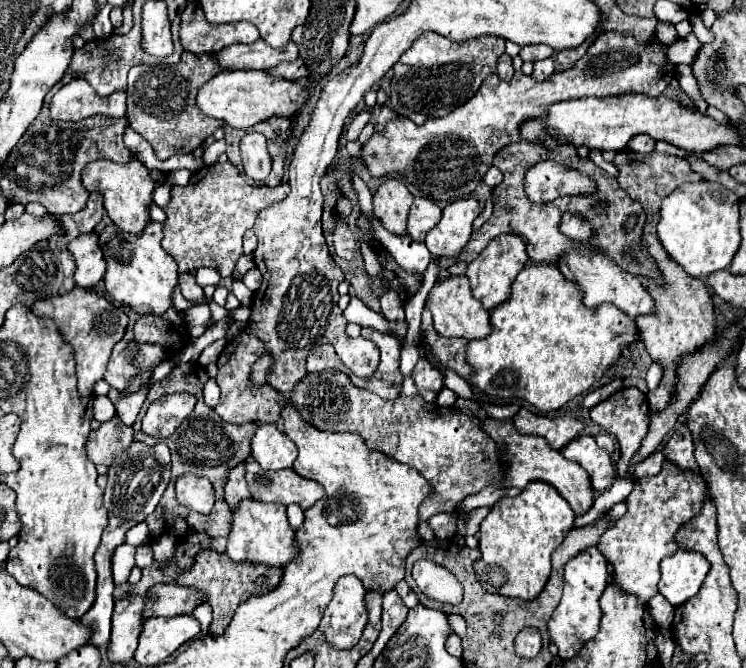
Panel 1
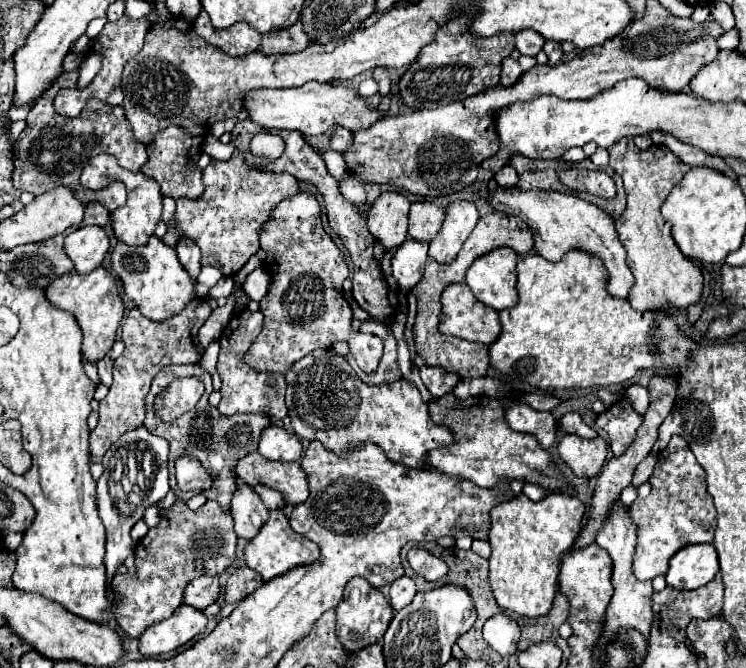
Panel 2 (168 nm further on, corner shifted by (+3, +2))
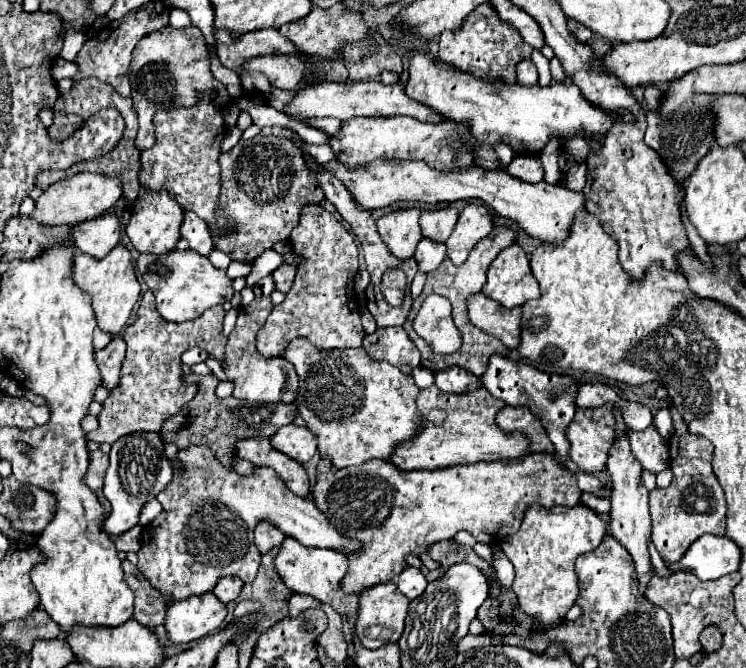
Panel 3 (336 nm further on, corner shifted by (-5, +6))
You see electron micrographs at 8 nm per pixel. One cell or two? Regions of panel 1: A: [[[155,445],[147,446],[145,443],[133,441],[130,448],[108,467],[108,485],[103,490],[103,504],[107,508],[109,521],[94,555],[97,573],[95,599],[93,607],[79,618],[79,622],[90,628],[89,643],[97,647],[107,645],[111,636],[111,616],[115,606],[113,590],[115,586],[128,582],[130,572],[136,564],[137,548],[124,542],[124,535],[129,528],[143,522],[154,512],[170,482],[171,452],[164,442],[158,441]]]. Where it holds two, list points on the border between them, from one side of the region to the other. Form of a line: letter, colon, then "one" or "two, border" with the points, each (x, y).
A: two, border (124, 542), (114, 550), (110, 559), (111, 579), (115, 585)

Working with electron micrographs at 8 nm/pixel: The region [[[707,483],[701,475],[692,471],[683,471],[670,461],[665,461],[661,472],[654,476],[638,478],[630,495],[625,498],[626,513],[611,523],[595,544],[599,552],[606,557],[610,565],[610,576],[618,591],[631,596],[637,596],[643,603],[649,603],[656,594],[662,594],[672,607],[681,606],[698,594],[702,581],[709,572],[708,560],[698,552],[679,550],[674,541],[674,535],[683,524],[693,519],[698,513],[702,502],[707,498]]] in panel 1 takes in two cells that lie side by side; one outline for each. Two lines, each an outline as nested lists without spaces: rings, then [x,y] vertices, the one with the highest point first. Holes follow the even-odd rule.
[[[670,461],[663,463],[658,474],[635,479],[632,492],[625,498],[626,513],[611,523],[595,544],[610,565],[610,576],[618,591],[637,596],[647,604],[658,594],[659,566],[663,558],[673,556],[679,549],[674,535],[698,513],[707,493],[707,483],[701,475],[683,471]]]
[[[678,549],[673,556],[663,558],[659,569],[658,593],[675,607],[698,594],[710,564],[698,552]]]

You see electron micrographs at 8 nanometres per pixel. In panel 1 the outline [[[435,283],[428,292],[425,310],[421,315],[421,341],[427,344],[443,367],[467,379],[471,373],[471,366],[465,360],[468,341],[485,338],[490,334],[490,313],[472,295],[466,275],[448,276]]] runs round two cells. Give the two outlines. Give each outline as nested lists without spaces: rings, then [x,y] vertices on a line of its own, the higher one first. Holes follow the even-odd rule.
[[[466,275],[448,276],[437,280],[426,298],[425,311],[430,311],[435,331],[439,336],[475,340],[485,338],[491,332],[490,313],[471,292],[471,286]]]
[[[424,310],[421,316],[421,341],[427,344],[443,367],[456,371],[463,379],[467,379],[471,373],[471,366],[465,360],[468,341],[459,337],[439,336],[434,329],[431,312]]]

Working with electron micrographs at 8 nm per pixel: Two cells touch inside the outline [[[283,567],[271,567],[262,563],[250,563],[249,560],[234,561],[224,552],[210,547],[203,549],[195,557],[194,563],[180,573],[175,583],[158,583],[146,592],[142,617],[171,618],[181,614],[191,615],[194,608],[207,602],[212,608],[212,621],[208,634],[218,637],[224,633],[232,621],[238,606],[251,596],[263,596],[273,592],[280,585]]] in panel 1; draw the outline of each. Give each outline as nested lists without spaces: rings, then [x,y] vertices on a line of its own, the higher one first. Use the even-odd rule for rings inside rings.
[[[208,547],[197,554],[194,563],[180,573],[175,583],[183,587],[198,589],[198,592],[203,593],[205,602],[210,605],[213,613],[208,634],[211,637],[218,637],[224,633],[240,604],[251,596],[263,596],[273,592],[280,585],[283,574],[283,567],[250,563],[249,560],[234,561],[224,552]]]
[[[158,583],[146,592],[142,617],[147,619],[191,615],[194,608],[204,601],[205,597],[198,589],[183,587],[176,583]]]

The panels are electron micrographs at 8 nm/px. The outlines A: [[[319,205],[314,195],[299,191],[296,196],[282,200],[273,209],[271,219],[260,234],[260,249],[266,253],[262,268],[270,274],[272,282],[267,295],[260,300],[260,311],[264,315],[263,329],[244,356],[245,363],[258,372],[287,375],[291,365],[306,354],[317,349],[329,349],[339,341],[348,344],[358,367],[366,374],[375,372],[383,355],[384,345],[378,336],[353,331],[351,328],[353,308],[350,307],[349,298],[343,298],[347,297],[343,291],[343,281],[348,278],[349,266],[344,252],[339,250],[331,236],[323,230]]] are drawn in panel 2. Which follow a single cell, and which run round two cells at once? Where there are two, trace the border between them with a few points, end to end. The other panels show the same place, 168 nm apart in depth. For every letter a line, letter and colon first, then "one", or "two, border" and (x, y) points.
A: one

